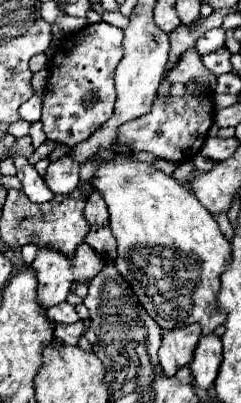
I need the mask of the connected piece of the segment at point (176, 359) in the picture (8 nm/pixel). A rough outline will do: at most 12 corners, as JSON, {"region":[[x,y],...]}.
{"region":[[201,326],[163,336],[159,362],[167,376],[189,366]]}

